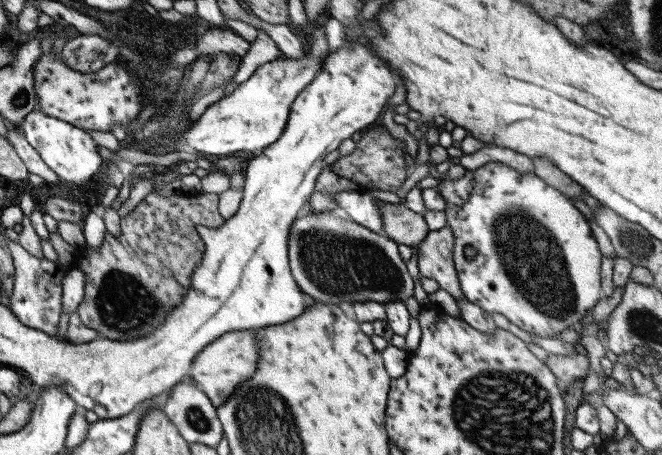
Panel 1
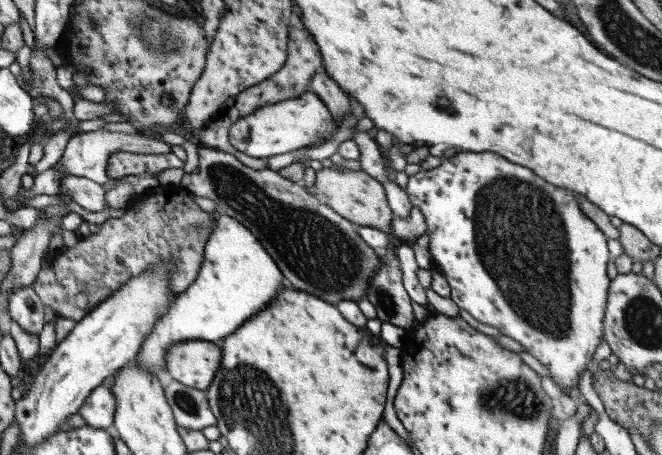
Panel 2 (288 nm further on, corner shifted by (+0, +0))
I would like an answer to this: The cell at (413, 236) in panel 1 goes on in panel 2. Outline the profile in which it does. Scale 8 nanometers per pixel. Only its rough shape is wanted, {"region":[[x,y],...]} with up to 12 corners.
{"region":[[363,170],[315,174],[317,198],[359,228],[393,236],[381,184]]}

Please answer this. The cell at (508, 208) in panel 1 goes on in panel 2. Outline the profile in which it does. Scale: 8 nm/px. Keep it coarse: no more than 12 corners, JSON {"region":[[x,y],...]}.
{"region":[[495,152],[409,176],[451,300],[571,386],[609,250]]}

